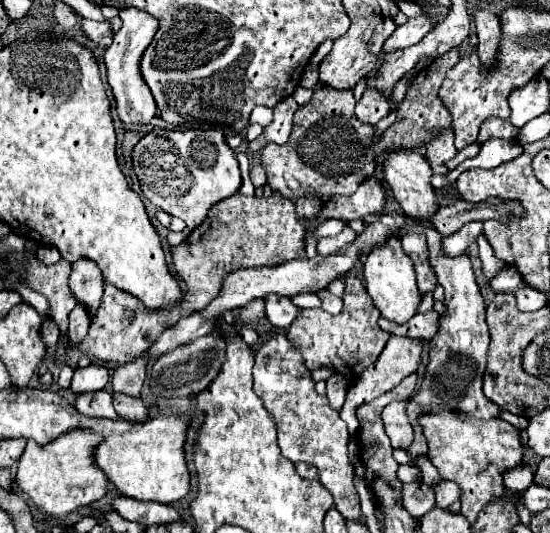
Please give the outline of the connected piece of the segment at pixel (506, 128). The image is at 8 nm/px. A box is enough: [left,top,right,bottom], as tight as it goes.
[477,117,521,145]

